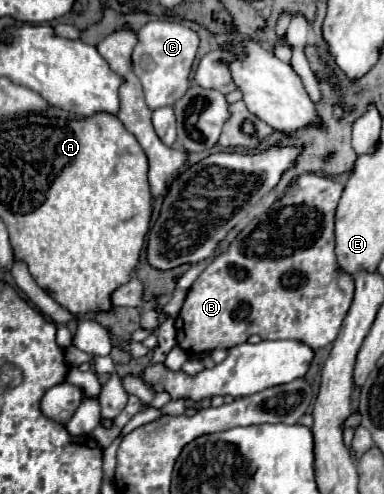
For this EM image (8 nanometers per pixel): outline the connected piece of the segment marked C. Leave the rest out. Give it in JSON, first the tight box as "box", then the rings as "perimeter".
{"box":[133,21,199,109],"perimeter":[[[149,21],[137,35],[139,39],[133,49],[133,67],[143,85],[147,107],[159,109],[175,105],[175,101],[179,101],[179,97],[183,97],[189,89],[189,73],[199,49],[197,33],[173,21]]]}

